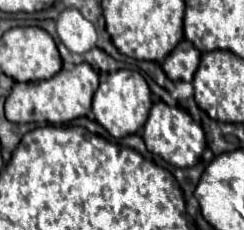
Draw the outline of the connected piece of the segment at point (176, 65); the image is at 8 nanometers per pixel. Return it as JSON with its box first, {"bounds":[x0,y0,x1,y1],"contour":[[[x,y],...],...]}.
{"bounds":[161,40,201,82],"contour":[[[181,40],[177,44],[177,48],[165,58],[161,68],[167,74],[167,78],[173,82],[177,82],[177,80],[191,82],[197,66],[199,66],[199,58],[201,58],[201,52],[191,42]]]}

